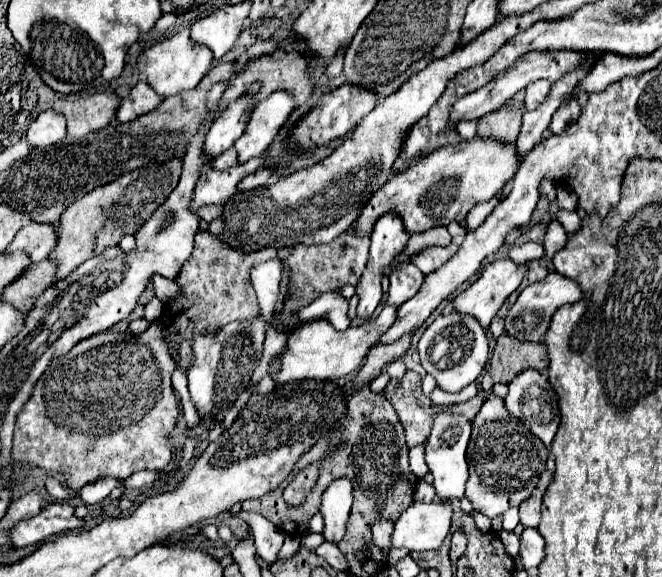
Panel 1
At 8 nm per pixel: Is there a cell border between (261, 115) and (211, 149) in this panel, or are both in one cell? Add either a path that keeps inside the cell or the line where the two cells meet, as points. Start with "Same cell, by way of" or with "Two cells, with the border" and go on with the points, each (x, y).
Two cells, with the border (233, 147), (235, 141), (244, 133), (244, 130), (246, 129), (246, 124), (248, 123), (248, 118), (251, 116), (252, 110), (255, 108), (255, 103)

